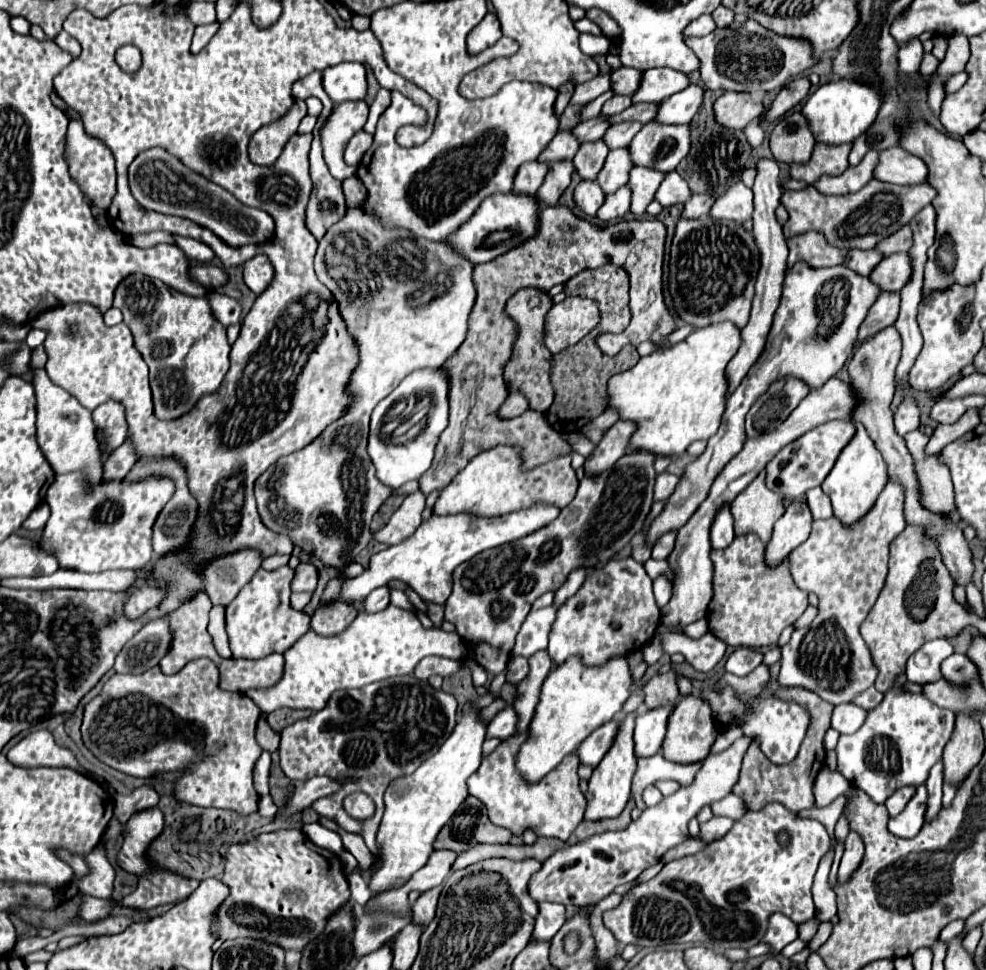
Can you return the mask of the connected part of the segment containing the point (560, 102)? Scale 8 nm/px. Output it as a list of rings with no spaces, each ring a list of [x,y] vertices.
[[[564,84],[560,90],[558,90],[558,98],[556,98],[556,116],[560,116],[562,112],[564,112],[564,108],[566,108],[566,104],[570,102],[570,96],[572,96],[572,92],[574,92],[574,84]]]

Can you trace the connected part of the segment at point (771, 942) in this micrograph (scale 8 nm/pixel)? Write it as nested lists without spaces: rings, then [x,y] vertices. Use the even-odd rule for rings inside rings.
[[[772,914],[766,934],[762,936],[762,944],[768,944],[774,954],[778,954],[786,944],[798,938],[798,926],[786,918],[784,914]]]

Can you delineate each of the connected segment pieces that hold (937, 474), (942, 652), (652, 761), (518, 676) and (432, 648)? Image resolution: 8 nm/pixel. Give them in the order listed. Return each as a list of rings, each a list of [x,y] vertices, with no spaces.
[[[914,430],[910,432],[910,454],[916,462],[916,474],[922,488],[922,506],[934,512],[950,514],[954,510],[954,492],[950,482],[950,472],[938,462],[938,456],[924,456],[924,446],[928,438]]]
[[[942,638],[928,642],[926,646],[922,646],[922,650],[916,650],[916,654],[908,658],[908,664],[906,664],[908,680],[916,684],[940,680],[942,678],[940,662],[952,652],[954,652],[952,646]]]
[[[654,754],[650,758],[644,758],[638,762],[638,770],[632,779],[631,795],[636,806],[644,811],[646,805],[642,799],[644,788],[648,788],[652,782],[660,780],[676,780],[680,786],[690,786],[694,782],[696,772],[700,770],[702,762],[692,762],[692,764],[672,764],[662,758],[662,754]]]
[[[510,658],[506,668],[506,680],[518,684],[528,674],[528,660],[526,658]]]
[[[388,606],[382,612],[376,614],[366,614],[360,612],[358,618],[338,636],[320,636],[314,630],[308,630],[290,650],[284,652],[284,674],[276,686],[270,686],[268,690],[248,690],[246,694],[252,698],[252,702],[260,708],[262,714],[270,714],[272,710],[278,708],[292,708],[292,710],[322,710],[332,692],[336,690],[350,690],[350,688],[364,688],[370,682],[378,682],[390,676],[404,676],[412,674],[416,664],[424,656],[444,656],[444,658],[454,658],[460,660],[466,652],[464,642],[456,632],[444,632],[442,628],[424,628],[420,620],[416,618],[414,612],[398,608],[398,606]]]

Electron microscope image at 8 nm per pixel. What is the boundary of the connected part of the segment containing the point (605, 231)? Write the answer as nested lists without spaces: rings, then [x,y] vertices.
[[[552,206],[552,208],[544,208],[538,212],[538,230],[534,234],[534,238],[528,238],[526,242],[522,242],[522,246],[516,246],[514,250],[508,250],[506,254],[486,262],[486,264],[478,264],[474,266],[474,288],[476,288],[476,302],[474,302],[474,310],[470,312],[470,326],[468,326],[468,334],[466,334],[466,342],[462,342],[462,346],[442,364],[442,368],[448,374],[448,382],[450,382],[450,422],[446,426],[446,430],[440,434],[438,446],[436,446],[436,456],[432,462],[432,468],[426,470],[426,474],[422,474],[420,482],[420,492],[424,492],[426,496],[434,490],[442,490],[446,488],[452,478],[480,452],[490,450],[494,446],[516,446],[522,450],[522,470],[530,470],[550,462],[554,456],[562,456],[562,454],[572,454],[570,452],[570,444],[562,437],[562,433],[554,430],[546,420],[543,413],[527,410],[522,415],[511,420],[504,420],[498,416],[498,410],[502,406],[502,402],[506,402],[506,384],[502,378],[502,368],[508,360],[508,354],[512,352],[512,340],[514,340],[514,322],[506,320],[504,310],[502,310],[502,302],[506,302],[510,296],[514,296],[520,288],[538,288],[538,290],[550,290],[556,284],[564,284],[566,280],[570,280],[572,276],[580,274],[582,270],[588,268],[600,268],[604,264],[616,264],[620,268],[626,270],[628,278],[630,278],[630,312],[632,312],[632,320],[630,326],[622,332],[622,334],[602,334],[598,336],[596,344],[602,352],[618,352],[622,346],[626,344],[634,344],[638,346],[644,340],[652,340],[652,342],[660,342],[666,334],[670,334],[674,330],[674,318],[670,316],[668,308],[664,306],[664,296],[662,296],[662,260],[664,260],[664,238],[666,238],[666,228],[660,220],[626,220],[626,222],[618,222],[614,226],[606,226],[606,228],[596,228],[590,222],[576,218],[568,208],[564,206]]]

